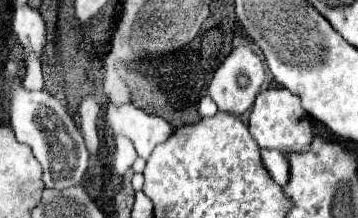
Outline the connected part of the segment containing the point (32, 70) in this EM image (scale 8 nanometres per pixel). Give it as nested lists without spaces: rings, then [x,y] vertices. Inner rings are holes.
[[[25,54],[25,66],[27,66],[27,74],[23,78],[25,88],[29,88],[29,90],[41,90],[43,88],[43,68],[41,68],[39,56]]]

